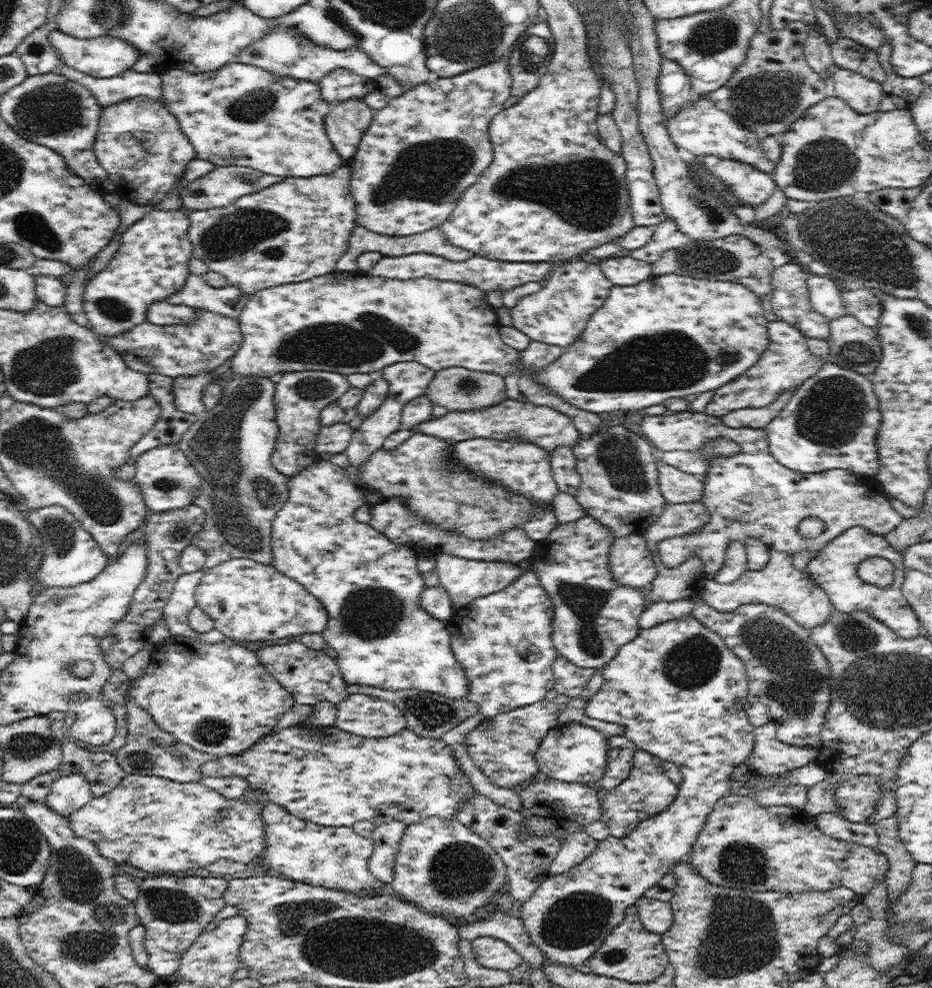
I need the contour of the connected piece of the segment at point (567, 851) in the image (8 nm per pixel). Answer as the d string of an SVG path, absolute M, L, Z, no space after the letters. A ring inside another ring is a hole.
M584 829L571 834L569 838L562 842L556 858L550 863L550 876L566 872L580 864L596 850L597 844L598 841Z

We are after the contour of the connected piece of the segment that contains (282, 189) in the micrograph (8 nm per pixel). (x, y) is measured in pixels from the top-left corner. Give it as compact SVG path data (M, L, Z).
M344 161L343 165L336 170L336 173L317 175L309 178L286 177L282 181L264 190L241 196L236 202L228 206L217 209L195 210L189 214L190 226L187 228L189 239L193 244L193 256L201 258L202 262L208 266L210 271L214 271L226 277L232 286L239 288L247 295L252 295L264 288L285 285L289 282L302 282L334 272L337 268L337 262L342 258L342 255L348 248L350 233L355 229L355 226L358 225L356 222L355 200L349 189L350 176L352 176L352 168L350 168L347 161Z

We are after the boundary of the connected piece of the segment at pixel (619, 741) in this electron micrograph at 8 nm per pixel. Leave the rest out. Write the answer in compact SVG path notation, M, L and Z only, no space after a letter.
M624 735L607 737L609 744L606 772L601 778L602 790L610 792L618 786L630 772L633 765L633 756L636 745Z

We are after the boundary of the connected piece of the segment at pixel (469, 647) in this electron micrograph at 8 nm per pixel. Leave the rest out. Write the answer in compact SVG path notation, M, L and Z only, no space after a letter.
M527 570L519 574L506 589L474 599L469 604L459 607L446 622L451 632L452 653L466 673L466 697L479 706L485 717L493 717L534 704L541 701L548 690L555 688L553 663L559 655L552 640L554 615L552 599L546 596L544 588L540 586L538 575L532 570Z

